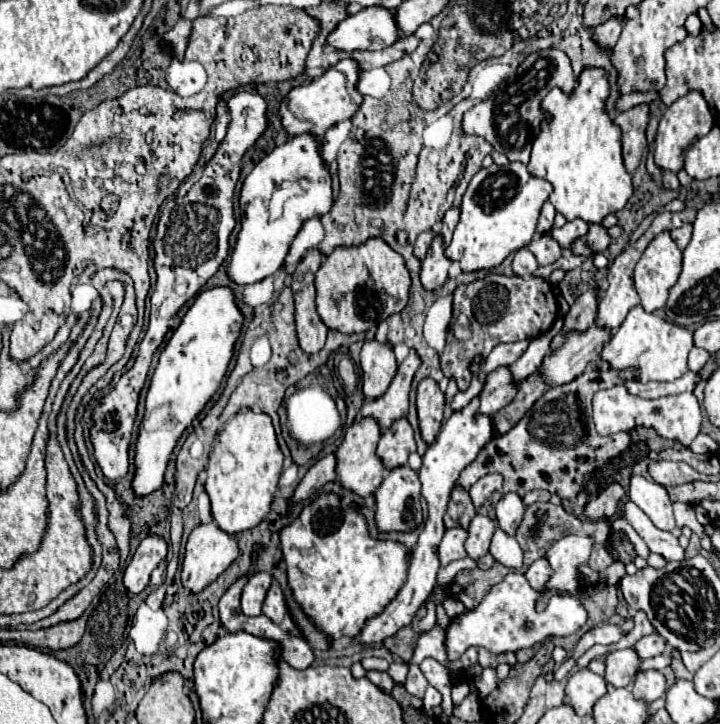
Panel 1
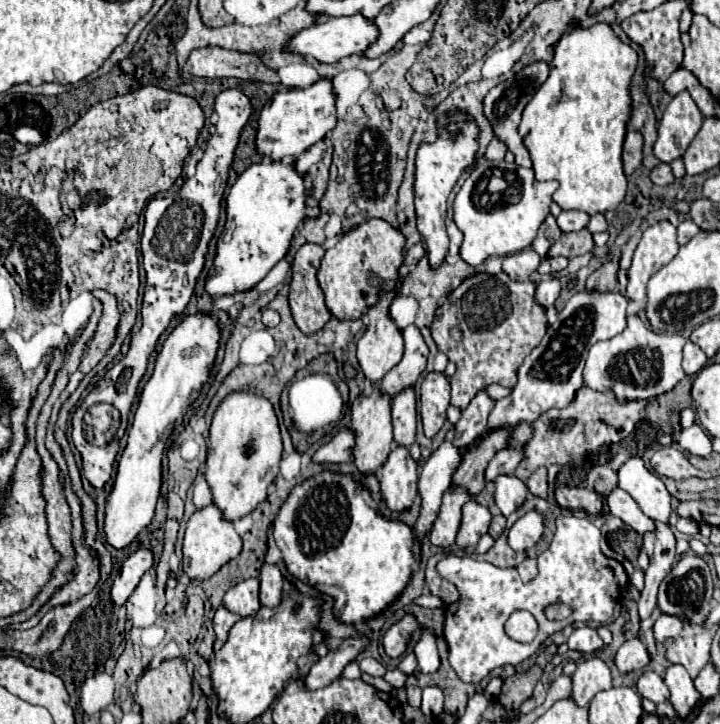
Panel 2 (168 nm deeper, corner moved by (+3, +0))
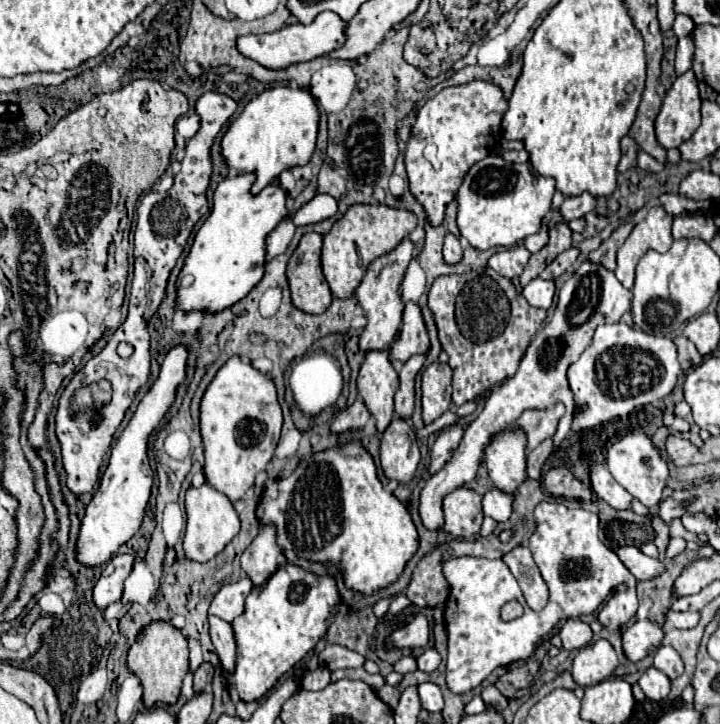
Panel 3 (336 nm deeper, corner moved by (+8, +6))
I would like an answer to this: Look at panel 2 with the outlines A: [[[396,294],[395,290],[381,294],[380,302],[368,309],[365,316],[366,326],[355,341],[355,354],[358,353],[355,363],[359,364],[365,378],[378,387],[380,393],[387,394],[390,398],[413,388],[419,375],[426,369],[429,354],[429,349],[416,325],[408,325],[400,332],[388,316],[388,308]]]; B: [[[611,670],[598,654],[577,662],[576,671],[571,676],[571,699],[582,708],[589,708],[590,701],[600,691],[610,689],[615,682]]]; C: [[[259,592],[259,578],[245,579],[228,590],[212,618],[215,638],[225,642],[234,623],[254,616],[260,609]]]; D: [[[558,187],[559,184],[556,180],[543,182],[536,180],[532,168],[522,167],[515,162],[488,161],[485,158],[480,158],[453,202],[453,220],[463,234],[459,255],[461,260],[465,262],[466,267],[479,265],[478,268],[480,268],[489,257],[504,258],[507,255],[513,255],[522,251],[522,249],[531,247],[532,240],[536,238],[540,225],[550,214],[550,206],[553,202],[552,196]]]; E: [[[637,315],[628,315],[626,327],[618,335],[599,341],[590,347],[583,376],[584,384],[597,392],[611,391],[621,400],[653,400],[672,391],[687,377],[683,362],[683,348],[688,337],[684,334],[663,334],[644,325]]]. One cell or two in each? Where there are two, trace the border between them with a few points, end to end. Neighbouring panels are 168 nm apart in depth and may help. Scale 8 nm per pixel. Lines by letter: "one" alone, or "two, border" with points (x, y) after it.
A: two, border (401, 331), (403, 346), (401, 358), (379, 381), (378, 386)
B: one
C: two, border (220, 604), (232, 611), (243, 617)
D: one
E: one

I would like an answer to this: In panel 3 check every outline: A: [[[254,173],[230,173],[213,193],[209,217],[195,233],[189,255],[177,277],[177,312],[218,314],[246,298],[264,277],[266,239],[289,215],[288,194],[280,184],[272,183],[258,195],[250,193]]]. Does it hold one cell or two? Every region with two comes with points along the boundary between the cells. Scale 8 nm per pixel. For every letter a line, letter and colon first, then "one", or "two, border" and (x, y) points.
A: one

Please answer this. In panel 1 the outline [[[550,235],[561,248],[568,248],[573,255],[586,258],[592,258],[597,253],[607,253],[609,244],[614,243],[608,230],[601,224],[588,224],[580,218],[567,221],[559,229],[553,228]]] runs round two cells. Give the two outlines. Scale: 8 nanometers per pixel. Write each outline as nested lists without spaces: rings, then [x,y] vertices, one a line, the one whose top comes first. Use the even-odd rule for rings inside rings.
[[[576,218],[572,221],[567,221],[562,227],[553,228],[550,233],[551,237],[557,241],[561,248],[569,248],[571,242],[575,241],[575,238],[585,235],[588,230],[588,223],[583,219]]]
[[[588,224],[587,233],[575,238],[568,249],[573,255],[592,258],[597,253],[607,253],[607,247],[613,243],[605,227],[602,227],[601,224]]]

